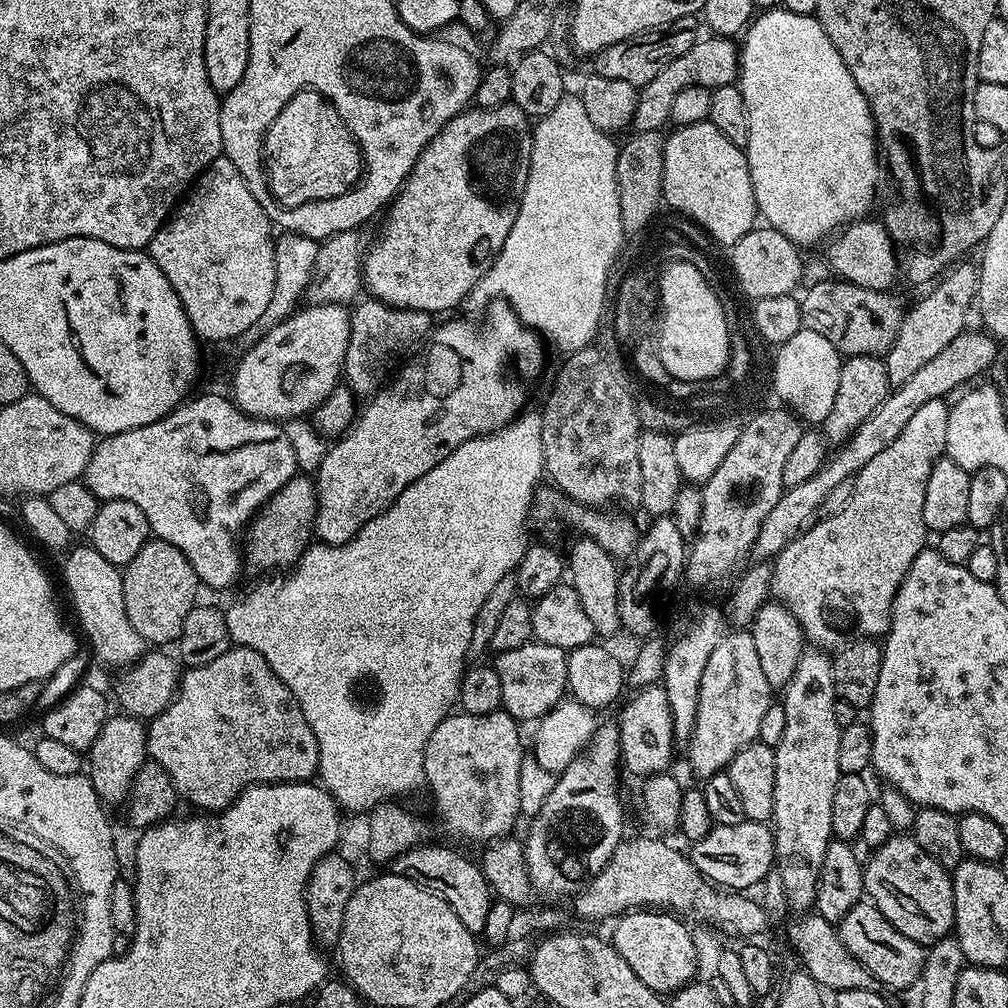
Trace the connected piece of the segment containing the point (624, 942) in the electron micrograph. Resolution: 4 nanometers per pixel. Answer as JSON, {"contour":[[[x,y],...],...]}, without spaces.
{"contour":[[[633,910],[615,921],[616,929],[610,935],[611,944],[626,958],[630,970],[661,994],[677,992],[685,984],[693,983],[696,972],[696,944],[692,932],[679,915],[664,910]]]}

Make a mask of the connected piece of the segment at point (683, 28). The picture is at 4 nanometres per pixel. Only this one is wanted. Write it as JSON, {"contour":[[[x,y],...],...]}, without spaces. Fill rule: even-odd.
{"contour":[[[683,16],[681,20],[670,22],[665,28],[656,28],[653,32],[643,32],[634,38],[609,42],[606,50],[596,53],[594,57],[595,75],[602,78],[618,78],[618,82],[643,86],[646,82],[650,82],[650,78],[658,75],[658,70],[670,66],[670,62],[674,62],[678,54],[686,54],[686,50],[694,46],[698,38],[696,22],[698,24],[696,16]]]}

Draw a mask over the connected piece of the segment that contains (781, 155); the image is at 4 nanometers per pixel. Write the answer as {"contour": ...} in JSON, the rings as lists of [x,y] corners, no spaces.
{"contour":[[[782,6],[761,11],[748,25],[742,36],[738,86],[746,98],[746,110],[750,118],[750,142],[746,149],[746,155],[750,166],[750,178],[754,186],[756,211],[767,227],[777,228],[786,238],[790,238],[793,244],[805,246],[804,244],[816,244],[819,240],[827,241],[833,234],[839,233],[842,226],[847,226],[853,220],[867,217],[871,213],[868,211],[871,210],[872,199],[876,196],[876,183],[880,180],[880,168],[882,172],[881,161],[880,164],[876,161],[876,152],[878,153],[876,119],[872,116],[872,111],[862,90],[858,90],[858,82],[854,82],[854,78],[850,78],[850,70],[846,70],[846,62],[842,62],[842,58],[838,54],[838,50],[834,50],[830,38],[826,38],[815,15],[794,14]]]}

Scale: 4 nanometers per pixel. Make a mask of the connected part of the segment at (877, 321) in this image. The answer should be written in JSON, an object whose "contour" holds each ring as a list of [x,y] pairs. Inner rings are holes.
{"contour":[[[839,278],[831,279],[818,281],[805,296],[799,297],[804,328],[814,334],[822,334],[822,338],[826,338],[826,342],[833,344],[845,357],[883,357],[890,350],[890,346],[894,346],[894,338],[898,338],[898,330],[904,321],[905,305],[900,305],[899,298],[892,296],[891,291],[879,292],[857,284],[850,284]]]}

